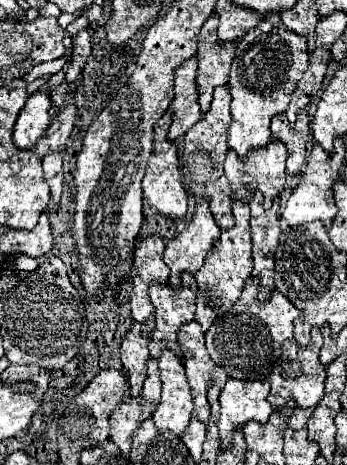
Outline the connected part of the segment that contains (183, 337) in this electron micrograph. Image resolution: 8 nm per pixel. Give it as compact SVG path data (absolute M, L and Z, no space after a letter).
M196 320L178 328L178 344L184 354L186 378L190 382L192 396L194 396L194 416L200 422L208 422L208 416L210 416L210 404L206 400L208 384L216 382L224 386L228 376L208 356L204 346L204 332Z

